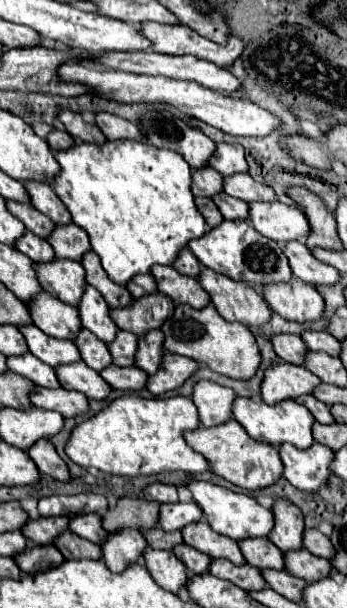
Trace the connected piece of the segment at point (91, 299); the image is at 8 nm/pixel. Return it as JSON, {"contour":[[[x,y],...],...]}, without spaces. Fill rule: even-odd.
{"contour":[[[87,285],[81,305],[77,309],[79,309],[85,329],[95,333],[105,343],[115,341],[115,333],[119,331],[119,327],[115,325],[115,321],[111,321],[111,309],[105,305],[103,295],[99,291]]]}

